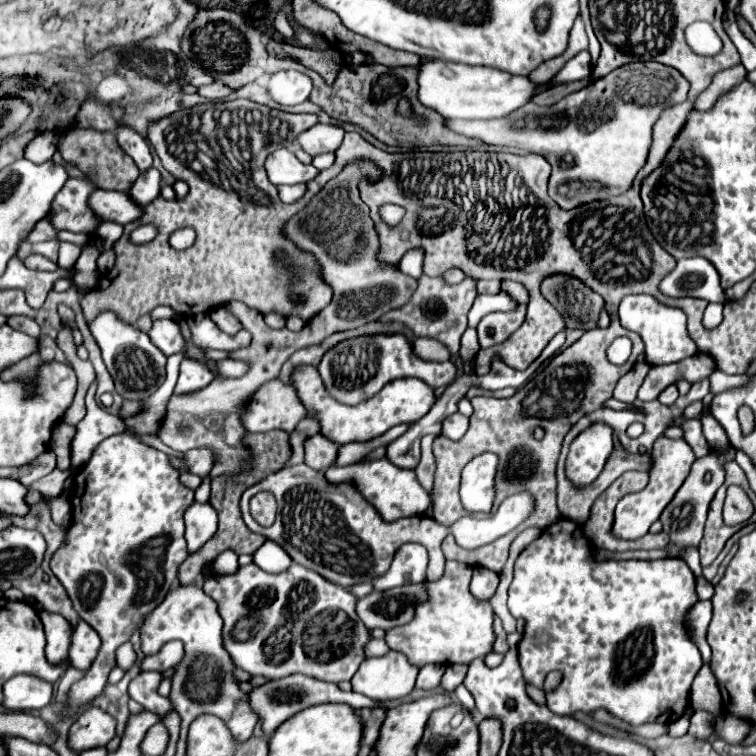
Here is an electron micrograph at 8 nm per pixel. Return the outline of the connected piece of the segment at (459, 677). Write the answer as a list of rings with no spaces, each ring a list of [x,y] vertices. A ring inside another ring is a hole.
[[[452,664],[446,668],[446,674],[442,678],[442,686],[446,690],[456,690],[456,686],[460,686],[464,682],[464,676],[468,672],[468,666],[460,666],[460,664]]]

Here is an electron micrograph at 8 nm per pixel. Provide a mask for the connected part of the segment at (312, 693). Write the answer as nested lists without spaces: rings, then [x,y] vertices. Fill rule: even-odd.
[[[286,676],[282,680],[272,680],[260,688],[254,688],[250,694],[250,704],[256,710],[256,714],[262,718],[262,730],[266,736],[272,736],[272,732],[290,716],[294,716],[296,712],[314,706],[314,704],[324,704],[324,702],[340,702],[340,704],[348,704],[352,708],[382,708],[380,702],[374,702],[358,692],[342,692],[336,684],[330,682],[320,682],[316,678],[310,676]]]

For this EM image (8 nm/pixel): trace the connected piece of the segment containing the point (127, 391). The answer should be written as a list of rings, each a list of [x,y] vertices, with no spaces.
[[[102,312],[88,322],[88,328],[102,350],[104,364],[116,384],[116,392],[126,400],[144,400],[164,382],[166,356],[150,342],[148,334],[122,322],[114,312]]]

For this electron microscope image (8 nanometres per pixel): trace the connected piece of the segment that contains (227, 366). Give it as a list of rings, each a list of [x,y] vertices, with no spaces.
[[[220,360],[216,366],[216,372],[224,378],[236,378],[236,376],[244,374],[244,364],[234,362],[234,360]]]

